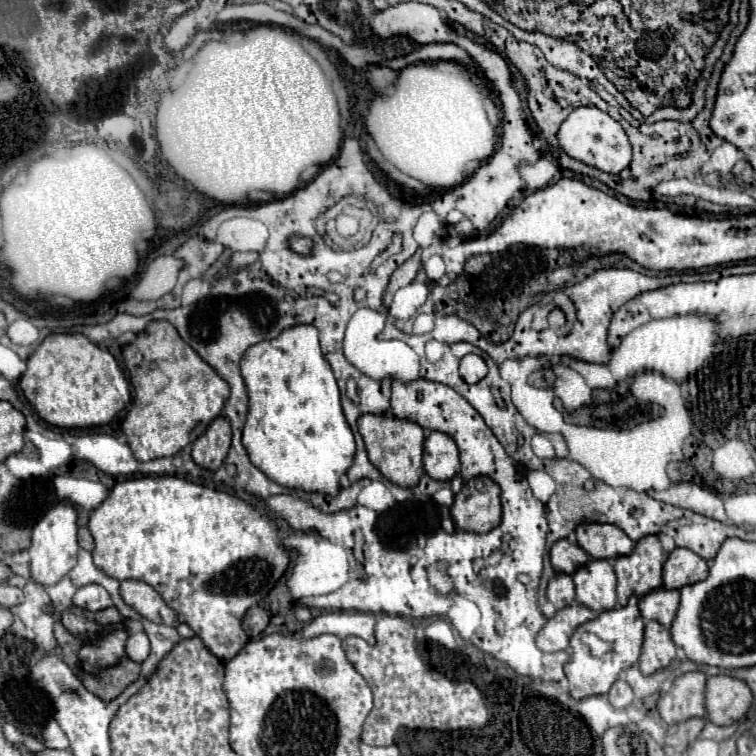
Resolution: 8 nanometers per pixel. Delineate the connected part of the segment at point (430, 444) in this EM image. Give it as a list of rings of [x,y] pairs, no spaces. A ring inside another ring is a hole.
[[[430,431],[424,443],[424,469],[436,481],[450,481],[460,473],[460,451],[454,439],[440,431]]]

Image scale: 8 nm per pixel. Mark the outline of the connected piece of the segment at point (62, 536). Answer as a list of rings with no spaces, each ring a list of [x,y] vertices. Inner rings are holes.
[[[58,501],[34,527],[32,531],[32,545],[30,545],[30,569],[32,579],[42,585],[54,585],[58,583],[68,571],[76,565],[76,553],[78,544],[78,511],[74,505]]]

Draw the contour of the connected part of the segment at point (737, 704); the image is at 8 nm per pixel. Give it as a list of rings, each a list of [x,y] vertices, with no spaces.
[[[716,675],[706,681],[706,711],[708,721],[716,725],[732,725],[752,705],[750,687],[736,677]]]

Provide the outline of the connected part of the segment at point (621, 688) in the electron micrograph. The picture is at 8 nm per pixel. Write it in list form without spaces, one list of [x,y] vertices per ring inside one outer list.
[[[618,679],[618,681],[612,685],[612,689],[610,689],[610,693],[608,693],[608,699],[610,699],[610,703],[612,703],[616,709],[624,709],[624,707],[628,707],[628,705],[634,701],[634,693],[632,693],[630,685],[628,685],[624,679]]]

